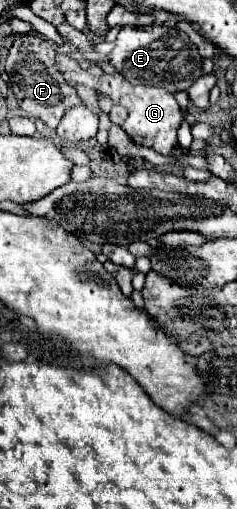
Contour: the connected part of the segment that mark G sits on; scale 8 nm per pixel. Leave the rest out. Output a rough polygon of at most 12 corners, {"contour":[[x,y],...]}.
{"contour":[[66,53],[64,79],[128,111],[122,129],[162,155],[178,149],[184,119],[164,87],[132,85],[120,73],[92,77]]}

